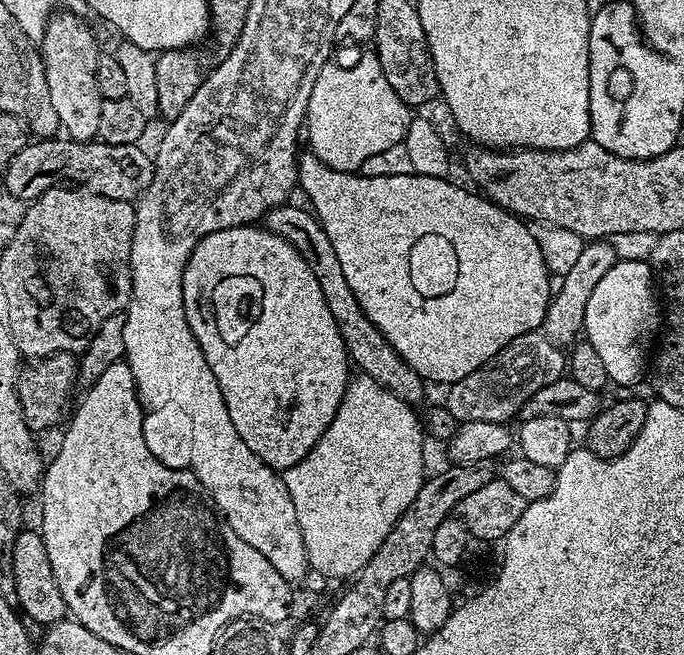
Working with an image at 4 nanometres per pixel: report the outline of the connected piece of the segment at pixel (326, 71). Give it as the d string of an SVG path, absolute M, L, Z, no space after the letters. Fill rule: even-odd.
M368 54L361 58L357 64L349 68L343 68L335 62L329 63L318 74L318 82L314 82L314 90L310 90L310 102L308 103L308 115L306 117L306 140L312 143L311 155L316 156L326 166L334 170L350 172L359 169L360 164L366 161L372 154L387 150L395 143L402 143L407 134L407 128L411 124L413 113L408 105L394 94L394 86L386 82L386 74L374 54Z

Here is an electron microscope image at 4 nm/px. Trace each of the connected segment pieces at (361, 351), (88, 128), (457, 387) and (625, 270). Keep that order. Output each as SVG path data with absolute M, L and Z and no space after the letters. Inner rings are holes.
M295 203L281 204L279 208L272 208L264 215L262 224L268 231L273 232L278 238L288 240L298 254L314 270L314 278L318 278L318 286L322 286L322 298L326 298L326 306L330 306L330 314L334 314L334 322L338 322L338 330L344 339L348 351L349 361L356 364L361 373L374 382L378 382L390 394L404 400L413 406L419 405L419 400L424 396L426 381L414 371L386 342L382 330L366 318L362 306L358 306L358 298L354 298L354 290L350 290L350 282L346 282L346 274L342 274L342 266L338 263L338 254L334 254L334 246L330 243L328 232L321 226L320 221L307 207L295 208Z
M57 10L48 19L43 40L39 41L38 49L43 56L46 83L50 90L51 105L57 110L60 119L59 127L66 133L67 139L87 142L97 139L98 121L102 115L101 99L98 94L96 67L102 55L102 49L96 45L96 36L88 29L88 24L80 16L75 16L69 10Z
M543 331L527 332L510 342L490 362L478 366L474 374L466 374L458 383L447 389L446 406L457 422L498 422L508 424L511 416L519 413L520 407L530 397L538 394L542 386L561 379L566 372L566 356L561 349L544 337Z
M647 259L617 260L596 283L586 301L583 335L587 344L594 346L613 385L636 384L645 379L649 353L653 351L661 325L662 308L654 287L653 268Z

